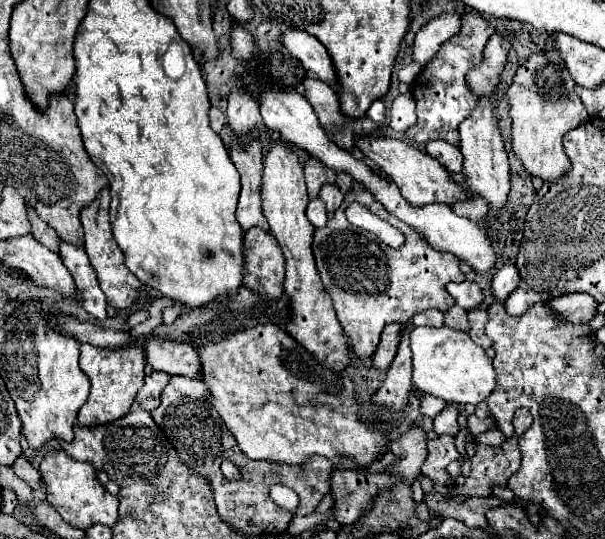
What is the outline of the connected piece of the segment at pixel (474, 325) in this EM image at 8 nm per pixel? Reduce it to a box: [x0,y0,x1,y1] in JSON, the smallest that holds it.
[468,309,492,349]

